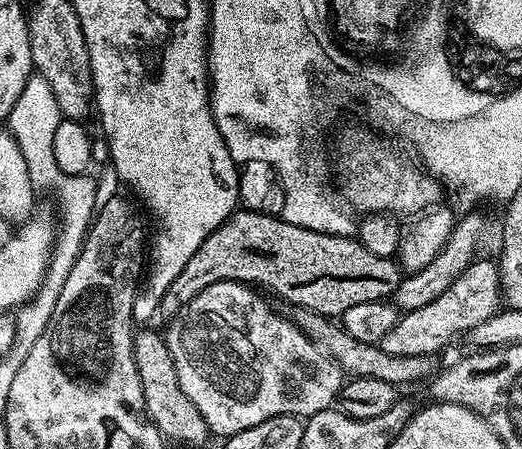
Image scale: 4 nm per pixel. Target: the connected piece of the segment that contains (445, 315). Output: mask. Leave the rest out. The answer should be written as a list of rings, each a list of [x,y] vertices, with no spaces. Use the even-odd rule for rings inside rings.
[[[475,259],[474,263],[466,267],[464,274],[460,274],[460,278],[456,278],[456,282],[452,282],[452,286],[448,286],[448,290],[444,290],[440,298],[436,298],[436,302],[428,302],[428,306],[420,306],[420,310],[401,313],[396,326],[392,326],[388,334],[384,334],[381,348],[388,354],[405,356],[438,354],[449,340],[492,318],[500,308],[498,266],[493,259],[482,259]]]

